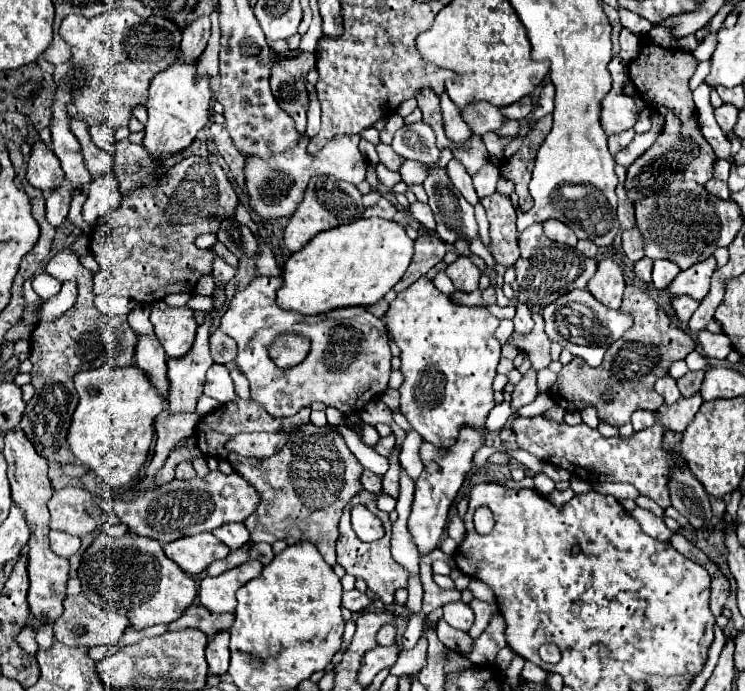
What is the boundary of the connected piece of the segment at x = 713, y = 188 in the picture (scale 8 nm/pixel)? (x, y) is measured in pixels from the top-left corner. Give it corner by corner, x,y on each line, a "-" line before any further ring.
711,179
709,183
705,183
707,191
721,197
721,199
729,199
729,187
725,181
719,181
719,179

